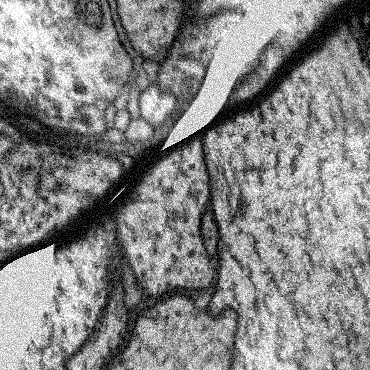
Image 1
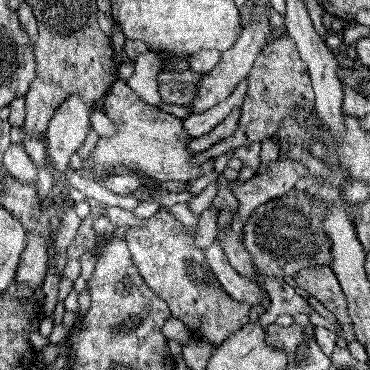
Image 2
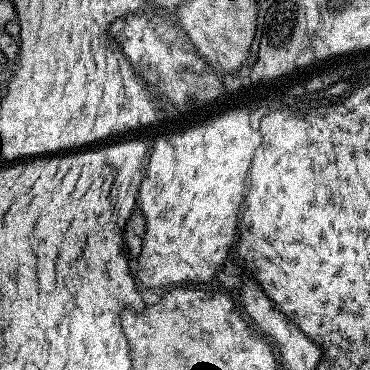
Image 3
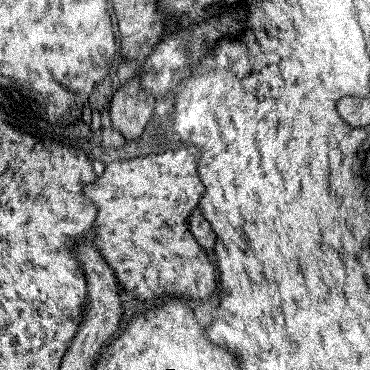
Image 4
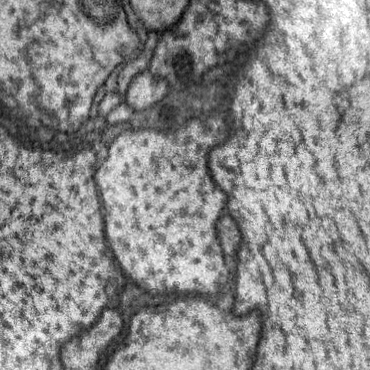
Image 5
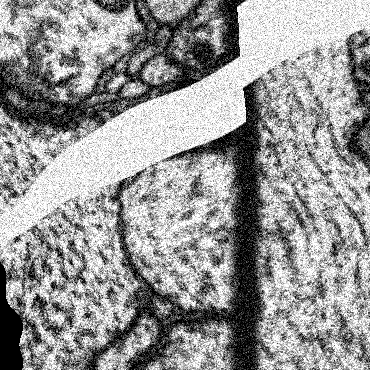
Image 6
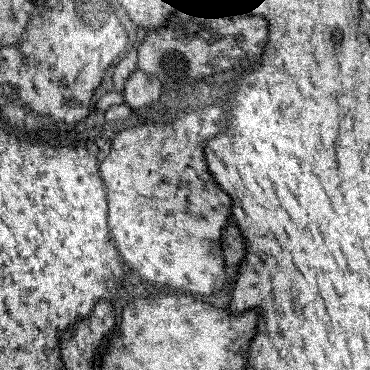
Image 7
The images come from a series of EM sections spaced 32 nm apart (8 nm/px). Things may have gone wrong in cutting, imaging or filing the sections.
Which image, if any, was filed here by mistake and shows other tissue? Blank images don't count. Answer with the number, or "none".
2

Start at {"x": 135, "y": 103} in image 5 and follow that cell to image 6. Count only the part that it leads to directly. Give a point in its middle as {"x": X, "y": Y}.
{"x": 159, "y": 72}

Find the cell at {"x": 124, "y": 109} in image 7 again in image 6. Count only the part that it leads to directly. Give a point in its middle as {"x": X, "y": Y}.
{"x": 135, "y": 89}

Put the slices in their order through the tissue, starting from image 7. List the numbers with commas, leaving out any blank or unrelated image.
7, 5, 6, 3, 1, 4

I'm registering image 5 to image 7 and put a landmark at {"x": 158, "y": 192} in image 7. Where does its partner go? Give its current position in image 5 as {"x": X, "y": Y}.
{"x": 157, "y": 198}

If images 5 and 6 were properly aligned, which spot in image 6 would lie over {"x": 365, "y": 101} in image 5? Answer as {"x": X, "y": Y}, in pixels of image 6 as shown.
{"x": 338, "y": 112}

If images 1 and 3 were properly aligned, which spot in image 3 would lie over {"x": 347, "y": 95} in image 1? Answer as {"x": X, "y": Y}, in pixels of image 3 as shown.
{"x": 33, "y": 123}

